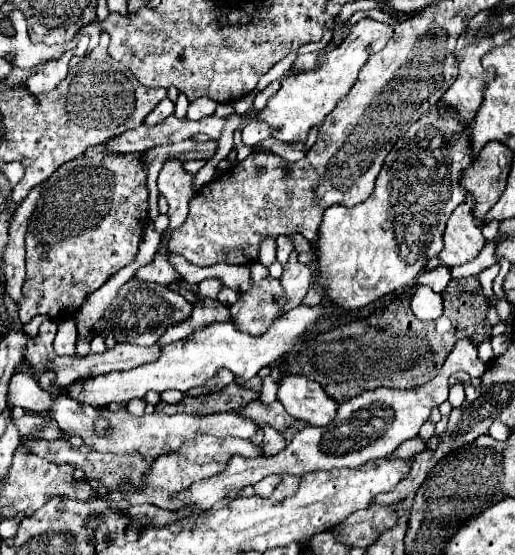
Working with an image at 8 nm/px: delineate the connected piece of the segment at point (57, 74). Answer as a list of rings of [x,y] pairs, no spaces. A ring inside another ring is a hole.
[[[80,34],[78,36],[78,46],[74,50],[68,50],[66,54],[62,54],[56,60],[48,60],[42,66],[36,66],[34,72],[22,82],[22,90],[26,90],[28,94],[42,94],[42,92],[50,92],[68,72],[68,60],[72,56],[84,56],[88,48],[88,36]]]

